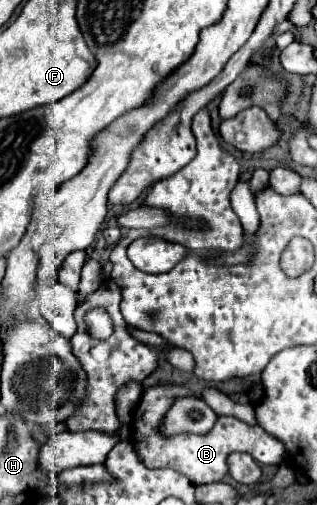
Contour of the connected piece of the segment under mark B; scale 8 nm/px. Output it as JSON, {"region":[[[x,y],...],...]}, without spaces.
{"region":[[[167,384],[167,386],[151,386],[143,392],[139,406],[135,408],[129,424],[129,442],[133,444],[139,460],[147,468],[173,468],[179,474],[185,474],[191,484],[211,484],[221,482],[227,476],[227,456],[231,452],[247,452],[251,454],[259,464],[271,464],[279,466],[285,456],[285,446],[267,434],[261,426],[249,426],[237,418],[223,416],[215,422],[215,426],[207,434],[173,434],[165,436],[161,432],[161,422],[167,414],[167,410],[173,406],[178,397],[191,396],[189,386],[185,384]]]}

